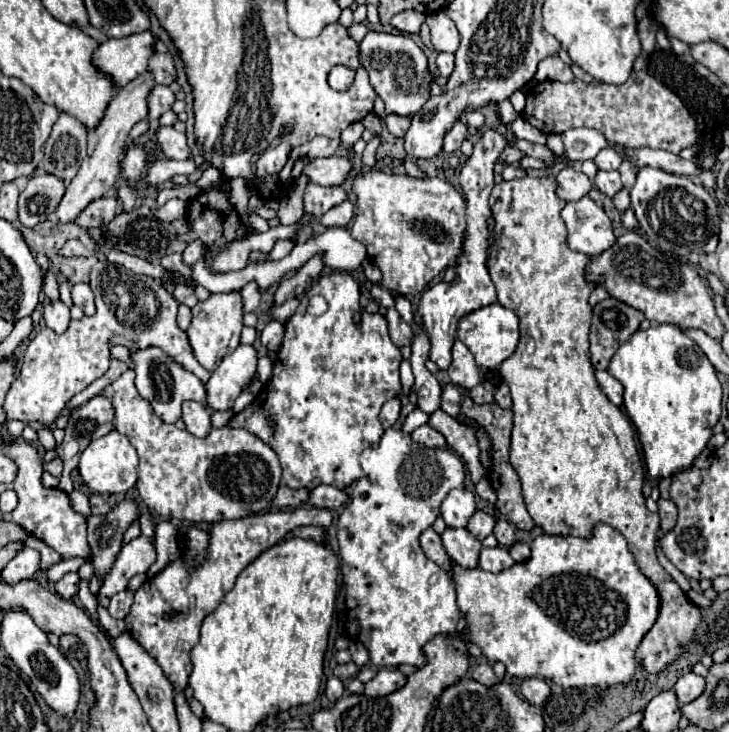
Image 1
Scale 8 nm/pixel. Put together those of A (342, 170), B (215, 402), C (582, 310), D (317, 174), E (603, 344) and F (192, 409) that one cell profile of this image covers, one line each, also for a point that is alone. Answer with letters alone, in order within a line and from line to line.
A D
B
C
E
F

